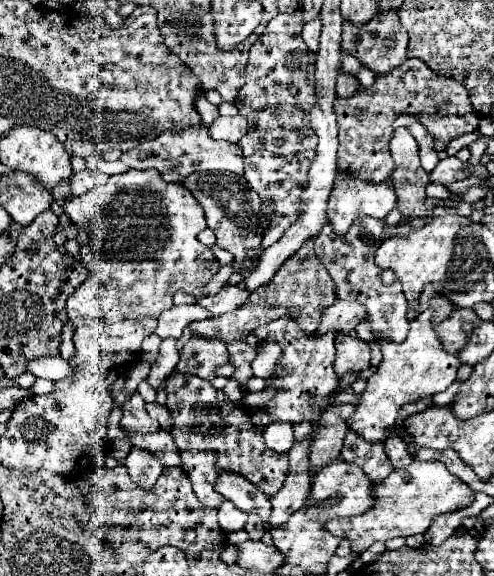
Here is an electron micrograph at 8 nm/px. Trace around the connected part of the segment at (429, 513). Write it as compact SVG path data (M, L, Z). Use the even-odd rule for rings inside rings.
M413 462L407 468L393 470L383 482L377 484L377 504L363 512L361 516L351 516L351 518L339 518L333 520L331 524L339 524L339 536L347 536L353 544L353 552L363 552L367 550L373 542L387 542L389 538L397 536L413 536L413 534L423 534L435 520L435 516L441 514L451 514L457 512L465 506L469 506L475 500L475 492L453 476L445 464L439 462Z

